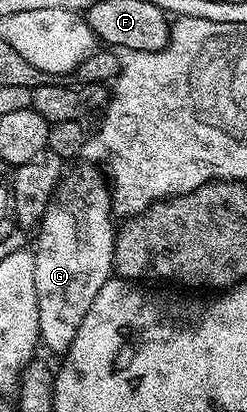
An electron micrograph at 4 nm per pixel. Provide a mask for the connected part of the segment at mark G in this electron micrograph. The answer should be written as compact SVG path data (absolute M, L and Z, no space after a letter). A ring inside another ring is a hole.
M76 179L68 191L63 191L48 204L48 212L38 224L40 236L34 246L38 339L43 346L45 343L50 350L60 353L72 346L74 333L78 333L86 309L98 297L98 289L113 278L112 254L116 248L109 188L96 179Z

